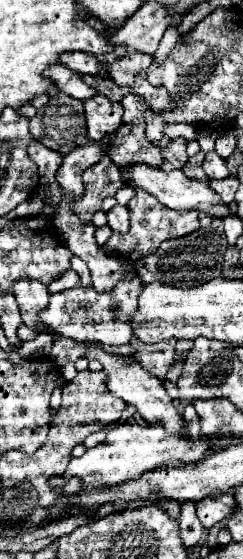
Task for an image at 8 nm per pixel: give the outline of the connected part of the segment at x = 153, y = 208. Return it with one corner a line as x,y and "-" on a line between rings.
136,190
136,196
130,200
128,210
130,210
130,230
126,234
116,234
114,232
112,238
104,244
104,252
108,252
110,256
114,256
114,252
120,252
120,254
128,254
124,258
138,260
142,256
152,254
164,240
180,238
180,236
186,236
186,234
190,234
190,232
200,228
196,210
192,210
192,212
176,212
172,208
162,206
153,196
146,195
144,190

